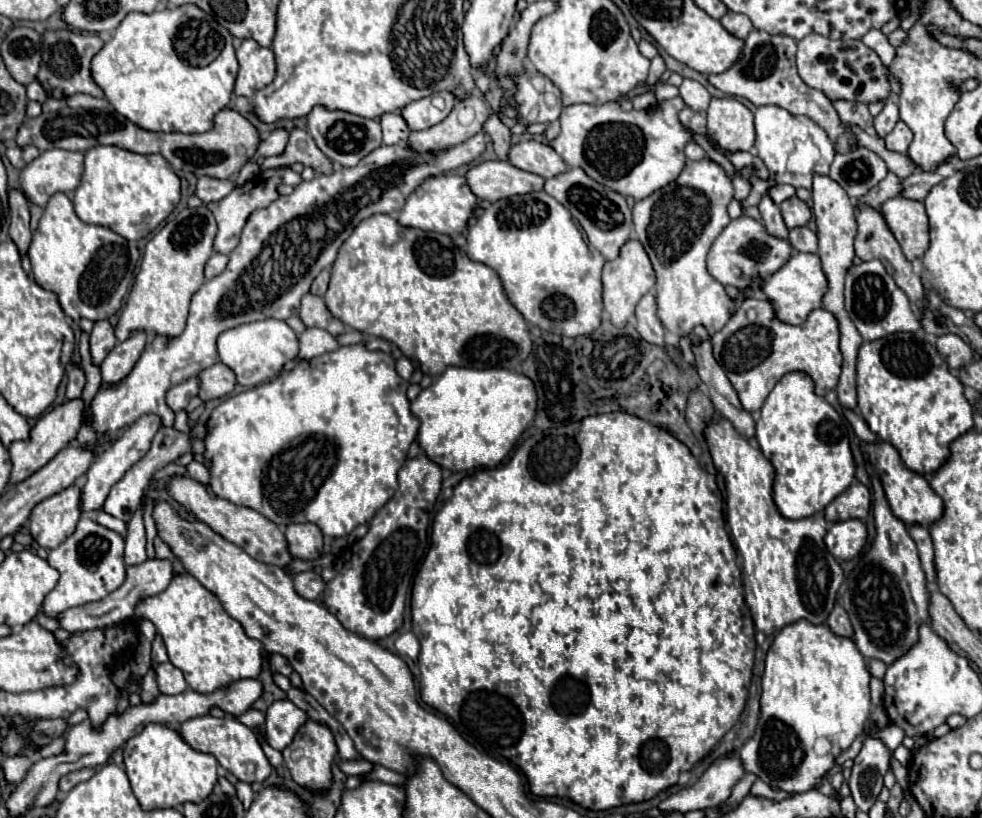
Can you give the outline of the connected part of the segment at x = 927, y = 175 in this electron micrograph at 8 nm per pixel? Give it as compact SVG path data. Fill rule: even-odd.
M916 172L914 176L908 176L902 180L904 184L902 196L912 198L912 200L924 200L928 192L932 190L932 186L936 186L942 180L944 178L938 172Z

